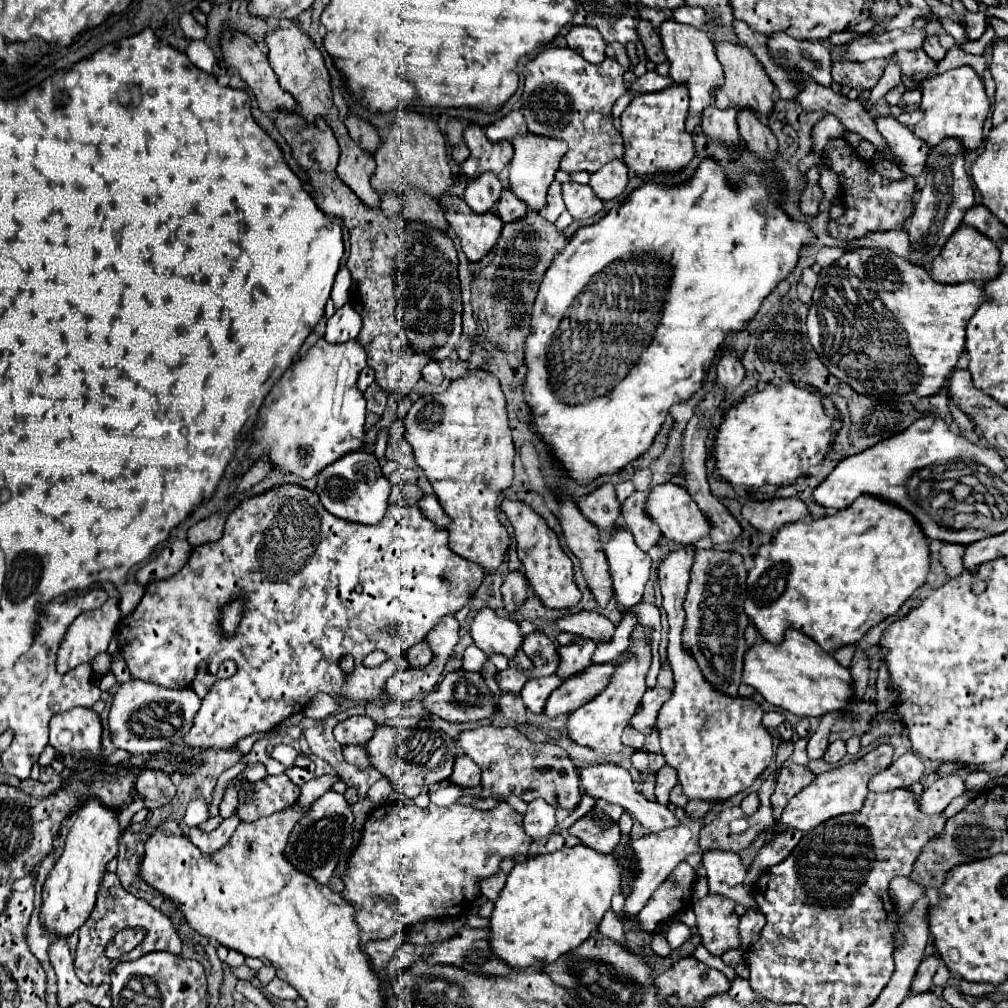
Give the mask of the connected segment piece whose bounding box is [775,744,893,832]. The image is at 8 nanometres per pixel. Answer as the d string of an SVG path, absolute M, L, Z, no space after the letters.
M881 744L881 746L877 746L875 750L871 750L869 754L865 754L863 758L859 758L855 762L849 762L849 764L843 764L835 770L819 774L807 788L803 788L799 794L795 794L791 798L791 802L783 810L783 816L777 820L775 830L795 828L795 830L801 830L801 832L809 832L817 824L825 822L827 818L861 810L861 806L863 806L863 802L869 794L869 788L867 788L869 780L875 774L879 774L881 770L889 768L891 762L893 762L893 746L891 744Z

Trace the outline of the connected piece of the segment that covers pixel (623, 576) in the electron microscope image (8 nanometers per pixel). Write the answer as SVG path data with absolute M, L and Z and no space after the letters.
M615 526L611 530L611 536L603 544L603 550L609 560L609 572L613 578L613 590L619 610L637 604L649 580L649 554L635 546L633 536L623 526Z

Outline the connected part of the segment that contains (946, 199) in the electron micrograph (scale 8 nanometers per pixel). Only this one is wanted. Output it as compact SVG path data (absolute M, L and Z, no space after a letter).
M943 138L937 146L931 146L929 158L925 164L927 182L921 190L921 196L915 204L915 210L907 222L909 240L911 240L911 256L909 262L917 266L931 264L947 242L947 238L961 224L963 214L975 204L975 192L971 186L971 178L965 170L965 148L955 138Z

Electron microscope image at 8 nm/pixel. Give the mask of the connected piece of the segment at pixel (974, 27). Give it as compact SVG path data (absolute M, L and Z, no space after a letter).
M967 12L965 14L965 24L967 24L967 38L969 40L979 40L981 34L985 32L987 26L987 16L981 12Z

